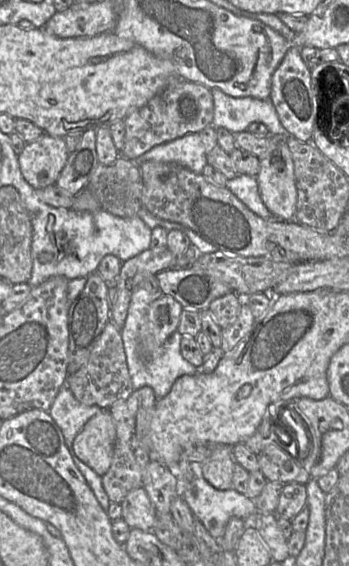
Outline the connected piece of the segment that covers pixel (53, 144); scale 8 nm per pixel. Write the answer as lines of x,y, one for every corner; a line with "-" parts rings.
43,134
36,141
26,144
18,156
18,162
24,179
34,189
43,189
56,183
67,162
68,156
69,152
64,137

